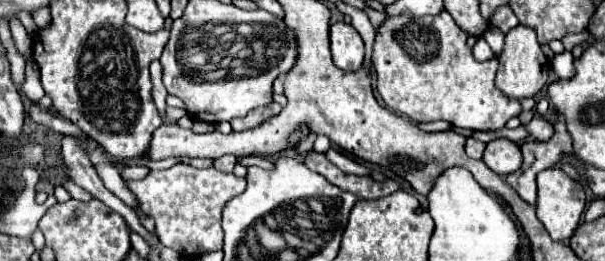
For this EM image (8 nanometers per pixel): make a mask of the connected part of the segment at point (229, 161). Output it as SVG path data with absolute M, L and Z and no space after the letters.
M225 155L214 160L214 167L221 172L232 173L238 159L233 155Z

